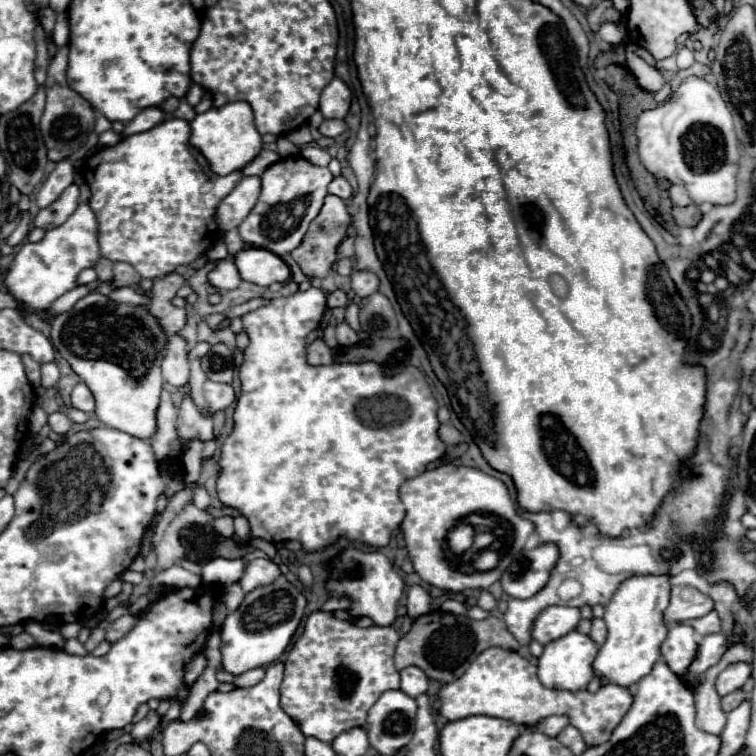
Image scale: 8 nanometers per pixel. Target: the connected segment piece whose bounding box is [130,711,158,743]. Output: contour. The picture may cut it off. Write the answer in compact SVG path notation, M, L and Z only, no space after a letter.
M150 711L142 721L134 723L130 735L132 735L132 739L134 739L136 743L144 743L144 741L152 735L152 731L156 729L156 725L158 725L158 715L156 715L154 711Z

